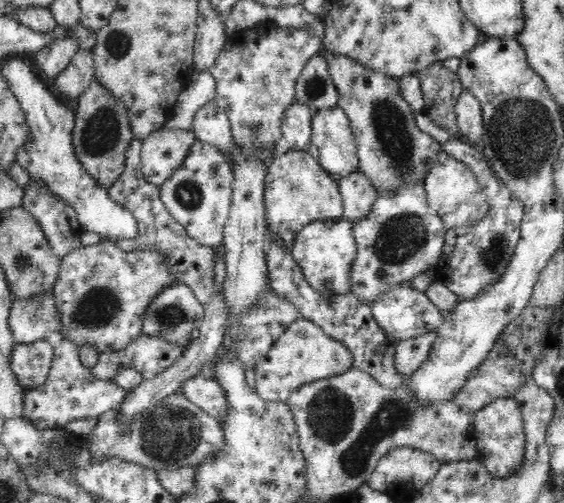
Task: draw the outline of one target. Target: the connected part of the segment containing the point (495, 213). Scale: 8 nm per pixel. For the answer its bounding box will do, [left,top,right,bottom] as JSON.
[435,138,524,299]

